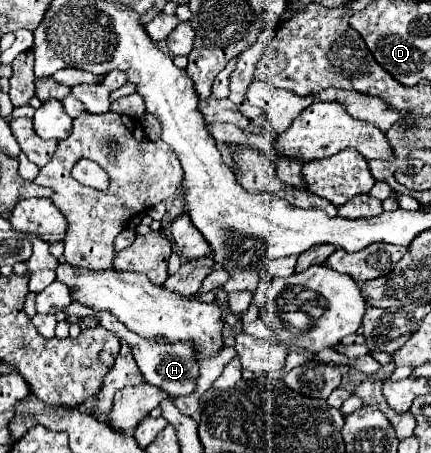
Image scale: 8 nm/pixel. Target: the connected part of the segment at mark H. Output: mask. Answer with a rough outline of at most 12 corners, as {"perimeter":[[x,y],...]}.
{"perimeter":[[71,303],[129,341],[145,381],[171,397],[195,391],[193,343],[157,343],[131,333],[111,311]]}

